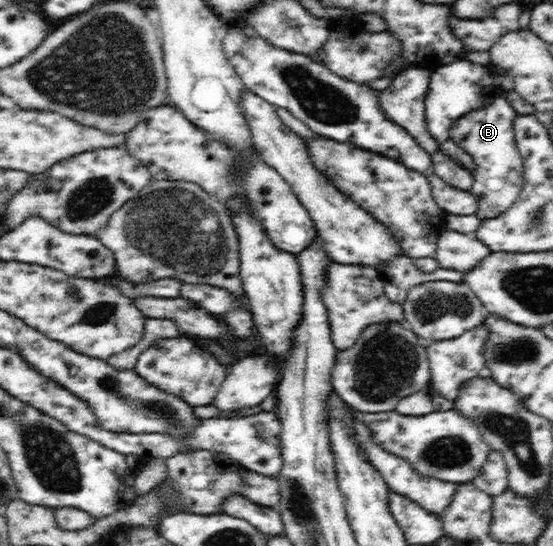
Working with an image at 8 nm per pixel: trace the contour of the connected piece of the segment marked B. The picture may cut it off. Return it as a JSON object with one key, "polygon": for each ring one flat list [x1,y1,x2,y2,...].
{"polygon":[[497,97,490,105,471,111,451,125,451,138,474,160,473,184,470,191,477,197,476,217,492,219,504,213,524,185,523,163,515,142,514,119,517,111,504,98]]}

